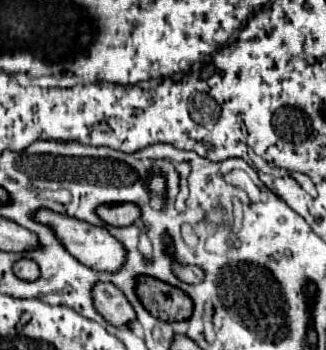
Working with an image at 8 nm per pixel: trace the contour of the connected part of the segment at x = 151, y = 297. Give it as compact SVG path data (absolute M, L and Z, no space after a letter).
M142 276L138 278L138 286L136 286L136 294L140 298L140 302L144 304L144 308L164 320L164 322L180 322L180 320L188 320L192 316L192 300L188 294L184 294L180 288L170 286L162 280L156 278L148 278Z

